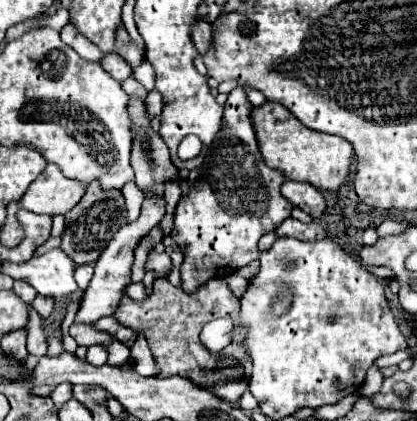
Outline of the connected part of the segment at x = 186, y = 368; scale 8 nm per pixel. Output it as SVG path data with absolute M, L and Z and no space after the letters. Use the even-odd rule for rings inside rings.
M157 278L153 284L153 294L143 302L129 300L123 296L115 318L135 332L143 332L147 342L151 344L151 352L155 356L161 374L167 376L183 376L195 382L201 388L211 390L217 398L223 398L235 404L243 392L247 390L251 376L251 358L247 350L239 344L229 344L219 354L205 352L205 346L199 342L199 332L209 320L215 318L237 318L239 316L239 298L231 292L225 278L209 280L195 294L187 294L181 288L169 284L167 278Z

